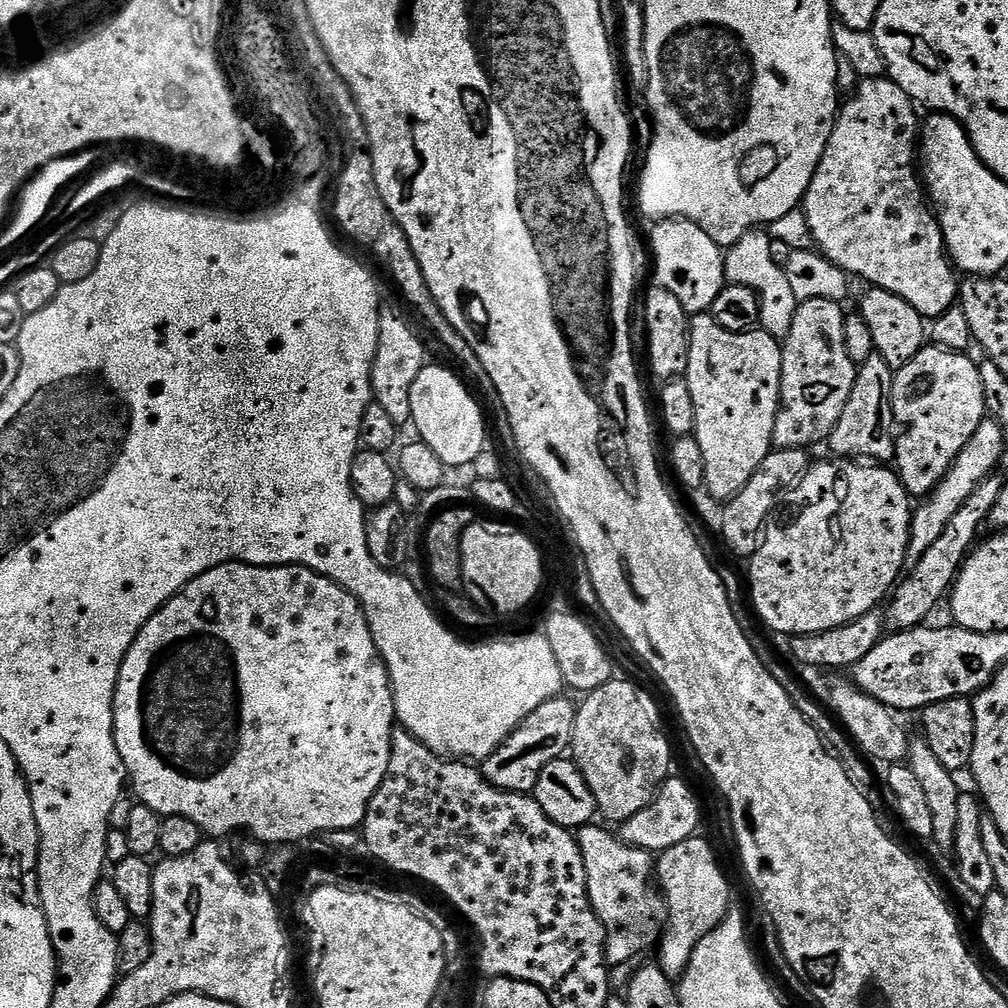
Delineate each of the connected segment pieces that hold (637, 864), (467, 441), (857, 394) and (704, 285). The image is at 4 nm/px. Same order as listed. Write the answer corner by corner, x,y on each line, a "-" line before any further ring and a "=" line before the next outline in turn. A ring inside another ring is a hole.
585,824
579,829
575,833
576,845
580,847
582,862
586,866
590,906
604,923
607,963
612,966
628,964
659,941
668,923
668,904
664,901
663,891
654,883
653,853
631,848
615,831
607,832
598,824
=
426,366
410,390
410,410
410,424
416,427
415,435
430,446
449,469
460,468
463,464
475,465
478,454
485,451
484,416
475,398
454,373
=
871,356
856,369
854,389
850,392
846,407
838,425
828,437
826,444
838,458
871,460
880,464
891,463
896,454
896,430
893,418
893,382
894,369
881,358
=
661,220
653,223
652,228
652,256
656,259
656,280
659,287
670,290
678,302
690,314
704,314
711,309
719,292
724,289
724,252
710,238
707,228
699,228
692,220

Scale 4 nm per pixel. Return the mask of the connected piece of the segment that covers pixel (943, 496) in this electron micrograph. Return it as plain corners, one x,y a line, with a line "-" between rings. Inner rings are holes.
984,419
978,430
974,430
974,438
970,438
966,446
962,446
958,458
952,463
948,473
941,478
939,486
915,505
908,539
909,565
916,564
922,558
922,554
926,554
926,550
930,550
930,546
934,546
938,538
942,538
942,530
946,530
946,522
950,522
950,518
954,518
954,514
962,510
966,498
970,498
970,494
978,490
981,482
997,471
996,467
1004,456
1004,436
1006,436
1005,429
1001,428
995,420

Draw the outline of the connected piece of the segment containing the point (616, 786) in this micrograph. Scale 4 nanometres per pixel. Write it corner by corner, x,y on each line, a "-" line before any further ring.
613,678
579,701
570,745
571,759
580,767
596,799
599,815
623,822
638,814
669,779
672,748
660,729
660,712
648,692
628,680

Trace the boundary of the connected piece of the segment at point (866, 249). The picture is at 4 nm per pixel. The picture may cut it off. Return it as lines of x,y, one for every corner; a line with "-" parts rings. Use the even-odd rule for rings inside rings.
887,78
861,79
856,91
843,101
842,107
834,117
832,133
826,142
826,150
818,162
814,178
804,195
802,211
809,224
813,245
818,249
820,255
827,258
835,268
847,272
852,278
861,276
862,279
869,280
867,283
871,287
881,288
906,302
910,302
910,306
914,306
914,310
918,310
918,314
922,317
937,318
957,303
958,279
956,280
957,273
946,255
939,219
934,215
933,209
926,199
926,192
922,187
921,177
918,175
918,120
916,124
915,111
917,112
917,109
914,107
913,101
909,100
906,93
893,80

